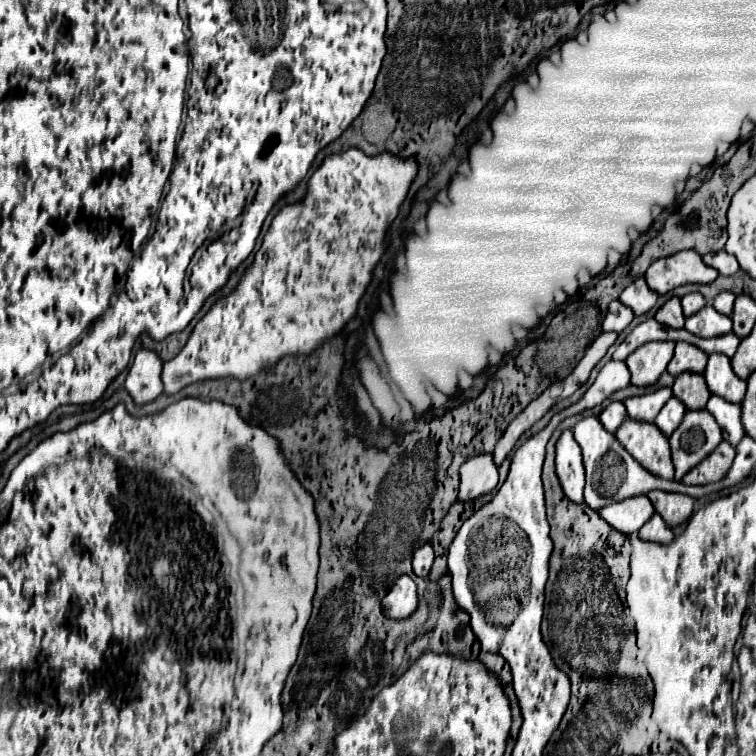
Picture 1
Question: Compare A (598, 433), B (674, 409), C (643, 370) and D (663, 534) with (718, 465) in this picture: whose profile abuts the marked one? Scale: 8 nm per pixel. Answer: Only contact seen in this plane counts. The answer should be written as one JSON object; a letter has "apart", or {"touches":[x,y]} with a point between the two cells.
{"A":{"touches":[687,484]},"B":"apart","C":"apart","D":"apart"}

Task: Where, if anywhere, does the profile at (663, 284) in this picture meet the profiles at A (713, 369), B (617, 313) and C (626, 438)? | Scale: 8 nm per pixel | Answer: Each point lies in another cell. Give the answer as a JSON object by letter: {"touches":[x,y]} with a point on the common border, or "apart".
{"A":"apart","B":"apart","C":"apart"}

